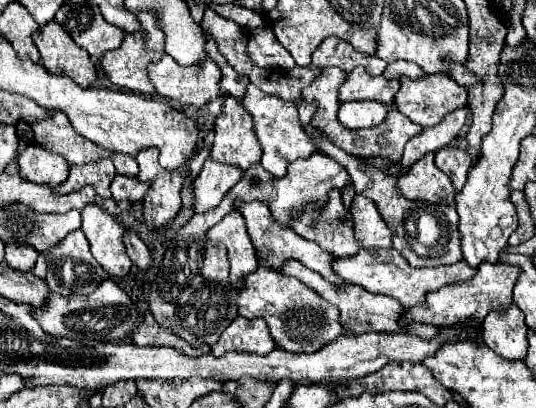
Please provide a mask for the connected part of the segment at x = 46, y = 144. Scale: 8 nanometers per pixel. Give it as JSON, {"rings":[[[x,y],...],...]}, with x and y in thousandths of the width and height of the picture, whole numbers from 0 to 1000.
{"rings":[[[91,270],[91,284],[80,289],[76,299],[62,299],[62,343],[65,353],[73,353],[76,363],[84,363],[88,373],[95,377],[114,377],[129,402],[166,402],[166,397],[181,397],[188,387],[203,387],[207,373],[203,368],[192,368],[188,358],[177,358],[177,348],[155,338],[151,328],[144,328],[125,289],[125,279],[118,275],[99,275]]]}

